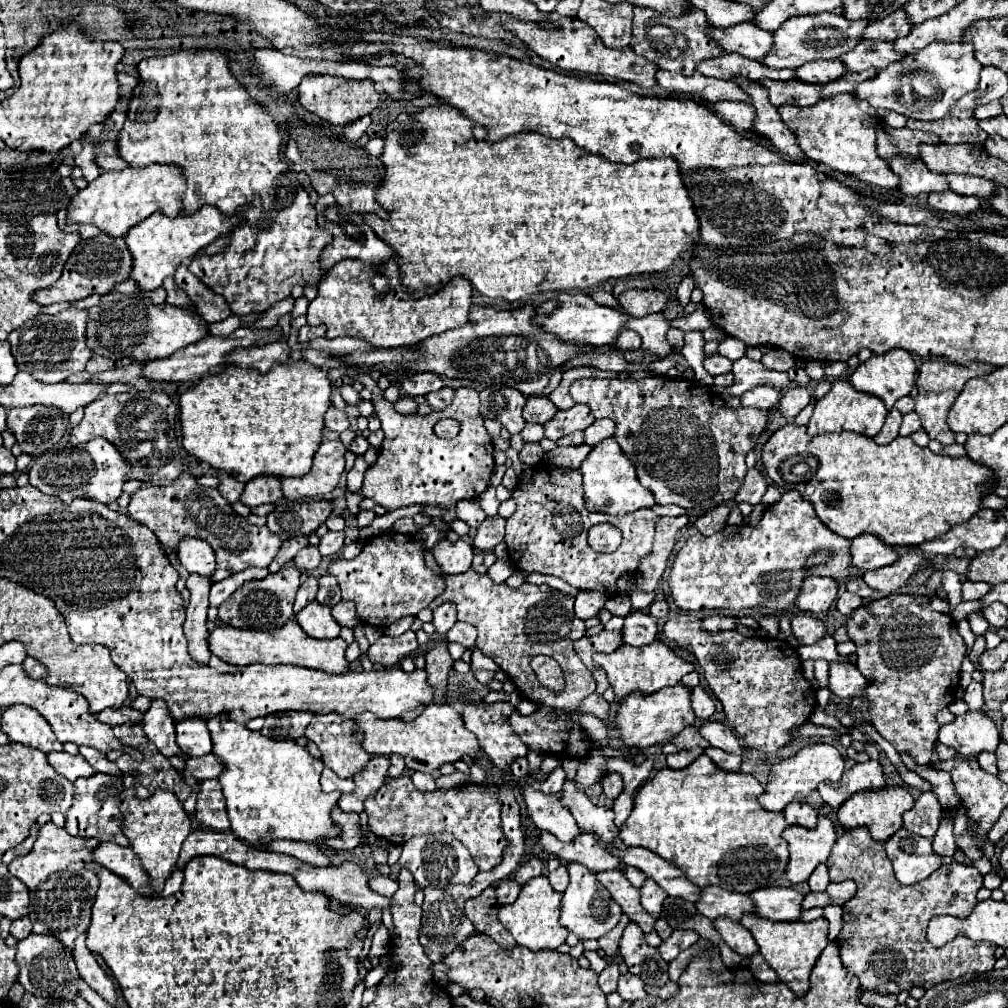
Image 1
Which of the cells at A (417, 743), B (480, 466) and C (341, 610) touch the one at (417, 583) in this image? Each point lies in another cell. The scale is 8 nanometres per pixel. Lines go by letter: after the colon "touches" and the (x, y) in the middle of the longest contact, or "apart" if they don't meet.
A: apart
B: touches (419, 542)
C: touches (355, 608)

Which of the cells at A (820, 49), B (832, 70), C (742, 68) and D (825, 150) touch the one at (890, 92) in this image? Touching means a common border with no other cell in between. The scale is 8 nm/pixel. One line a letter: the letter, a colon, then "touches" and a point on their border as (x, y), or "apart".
A: apart
B: apart
C: apart
D: touches (864, 101)

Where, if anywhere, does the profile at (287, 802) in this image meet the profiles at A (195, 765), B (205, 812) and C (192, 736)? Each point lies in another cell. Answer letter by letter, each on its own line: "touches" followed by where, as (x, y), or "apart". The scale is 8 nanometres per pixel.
A: touches (220, 761)
B: touches (224, 802)
C: touches (210, 735)

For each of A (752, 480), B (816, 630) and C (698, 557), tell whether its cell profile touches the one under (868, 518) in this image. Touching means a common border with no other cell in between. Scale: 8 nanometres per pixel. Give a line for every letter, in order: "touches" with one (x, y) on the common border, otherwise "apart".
A: touches (767, 477)
B: apart
C: touches (816, 514)

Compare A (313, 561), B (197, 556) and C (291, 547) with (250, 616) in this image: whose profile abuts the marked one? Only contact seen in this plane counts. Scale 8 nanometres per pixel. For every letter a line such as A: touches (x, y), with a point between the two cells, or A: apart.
A: touches (296, 567)
B: apart
C: touches (280, 568)

